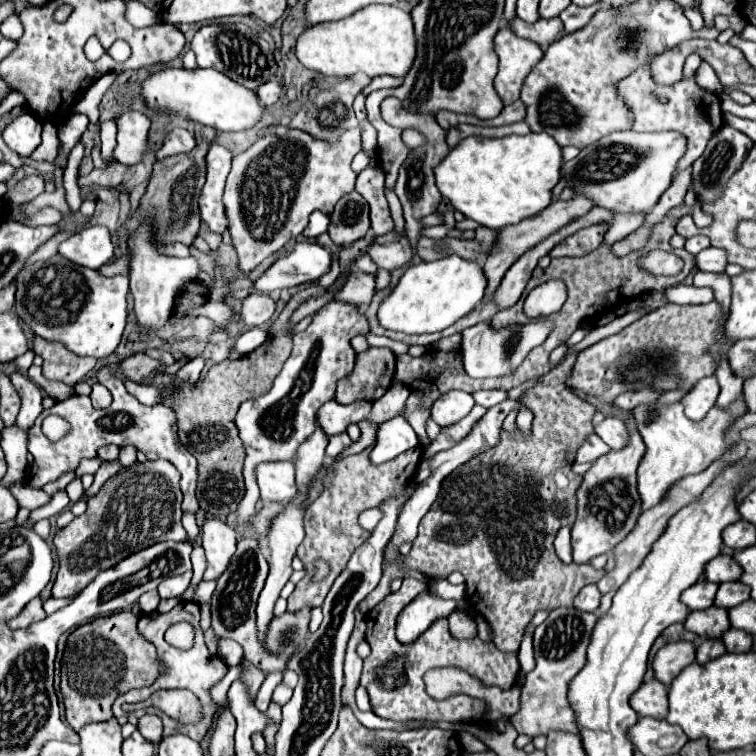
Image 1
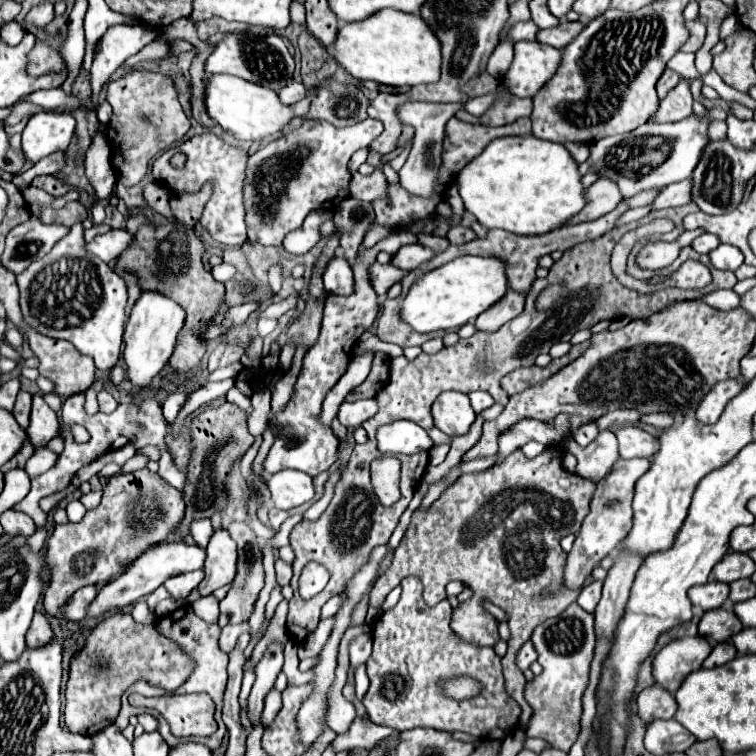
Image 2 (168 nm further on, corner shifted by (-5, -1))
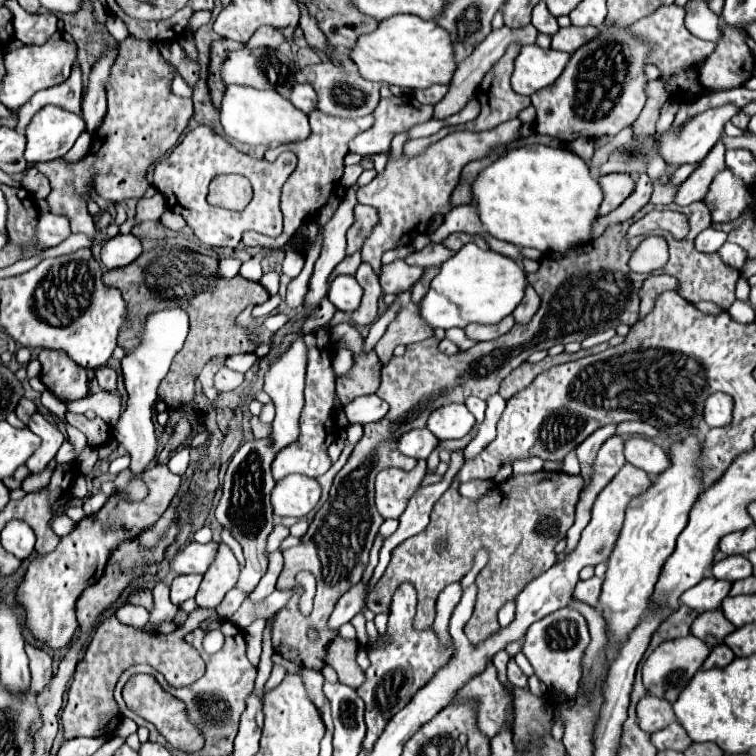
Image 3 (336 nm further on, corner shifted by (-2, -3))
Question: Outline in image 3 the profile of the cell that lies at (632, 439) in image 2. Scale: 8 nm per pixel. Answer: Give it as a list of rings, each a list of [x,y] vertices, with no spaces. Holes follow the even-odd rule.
[[[631,437],[625,441],[625,459],[631,465],[647,471],[647,475],[653,481],[671,463],[667,459],[667,451],[661,449],[659,445],[655,445],[651,439],[645,439],[645,437]]]

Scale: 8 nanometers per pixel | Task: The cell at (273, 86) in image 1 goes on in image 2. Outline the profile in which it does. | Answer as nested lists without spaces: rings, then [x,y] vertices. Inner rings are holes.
[[[290,81],[290,85],[282,87],[282,91],[278,91],[278,97],[284,105],[292,105],[296,101],[300,101],[302,97],[306,95],[306,89],[302,83],[296,83],[296,81]]]

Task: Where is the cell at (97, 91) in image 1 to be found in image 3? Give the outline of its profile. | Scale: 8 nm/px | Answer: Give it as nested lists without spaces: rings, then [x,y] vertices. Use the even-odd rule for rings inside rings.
[[[47,105],[27,125],[25,159],[29,165],[63,157],[85,131],[85,121],[67,109]]]

